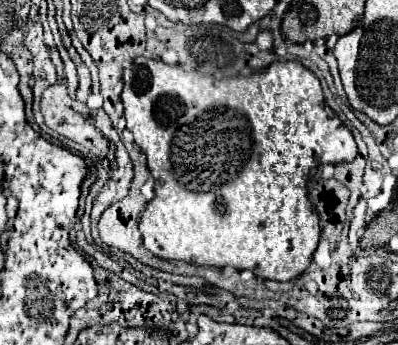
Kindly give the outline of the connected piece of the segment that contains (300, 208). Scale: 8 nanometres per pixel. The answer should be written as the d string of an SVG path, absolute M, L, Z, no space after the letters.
M138 56L134 64L124 70L122 102L124 102L124 118L128 122L126 128L132 132L134 142L146 154L148 168L156 182L154 184L156 196L148 202L140 218L140 232L144 238L144 246L154 256L164 258L164 260L182 260L182 262L190 262L198 266L216 266L216 268L232 266L236 270L254 270L256 276L266 278L266 280L278 280L278 282L288 282L306 270L320 238L320 218L314 212L314 206L310 202L308 188L306 188L310 168L332 164L332 162L352 162L358 154L352 132L342 124L342 120L334 114L334 110L324 102L320 80L308 68L304 68L300 62L272 62L266 70L260 70L250 76L232 76L232 78L216 80L214 76L208 76L208 74L188 72L178 64L166 64L158 58Z

